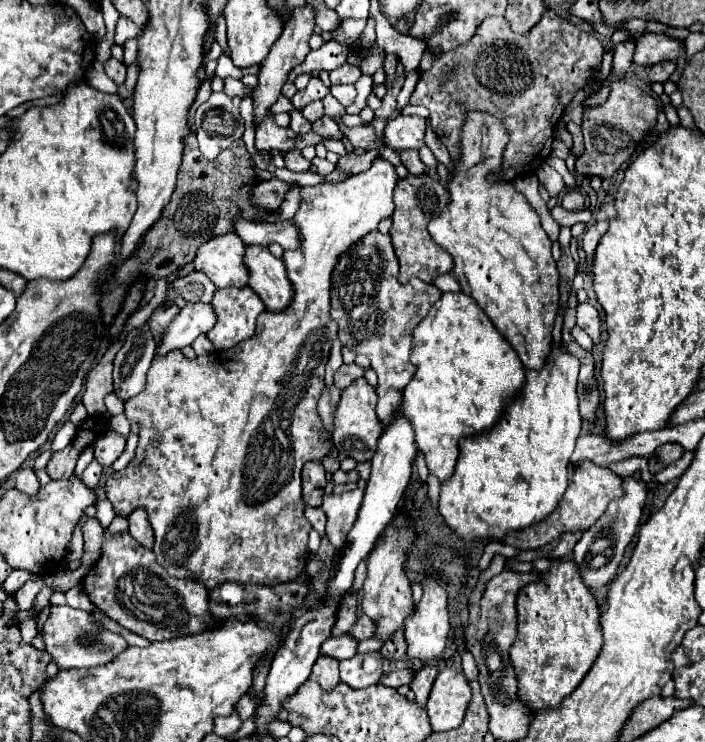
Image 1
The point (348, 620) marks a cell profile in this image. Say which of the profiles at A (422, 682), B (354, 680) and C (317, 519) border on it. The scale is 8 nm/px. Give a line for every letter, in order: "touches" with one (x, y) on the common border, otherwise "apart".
A: apart
B: apart
C: apart

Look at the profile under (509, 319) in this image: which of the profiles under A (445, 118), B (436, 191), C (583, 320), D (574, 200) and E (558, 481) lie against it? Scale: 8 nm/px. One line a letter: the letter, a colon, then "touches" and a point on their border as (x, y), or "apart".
A: touches (503, 148)
B: touches (433, 238)
C: apart
D: apart
E: touches (541, 368)

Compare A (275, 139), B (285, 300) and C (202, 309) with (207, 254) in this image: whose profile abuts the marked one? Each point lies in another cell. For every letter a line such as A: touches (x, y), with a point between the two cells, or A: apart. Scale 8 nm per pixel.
A: apart
B: touches (247, 264)
C: apart

